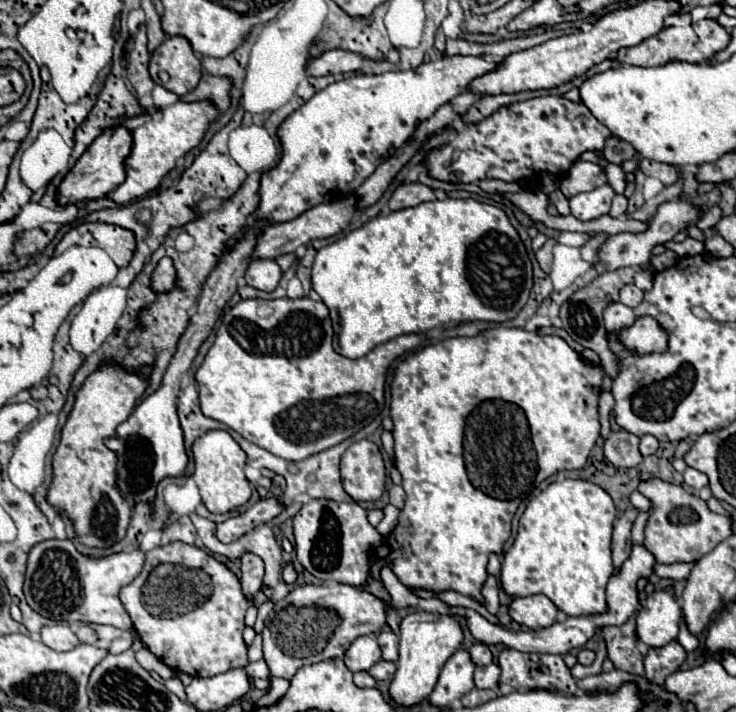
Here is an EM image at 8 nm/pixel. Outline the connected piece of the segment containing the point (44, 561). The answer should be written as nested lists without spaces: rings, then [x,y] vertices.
[[[46,540],[36,544],[28,556],[24,596],[32,610],[56,622],[94,622],[110,624],[120,630],[132,628],[132,622],[118,598],[118,590],[130,584],[144,566],[140,550],[120,552],[106,558],[86,558],[76,552],[70,540]]]

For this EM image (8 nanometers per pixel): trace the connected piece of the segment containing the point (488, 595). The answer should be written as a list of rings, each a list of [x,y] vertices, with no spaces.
[[[490,576],[490,578],[484,582],[482,594],[484,594],[484,598],[486,598],[488,610],[490,610],[492,614],[496,614],[496,612],[498,612],[498,606],[500,606],[500,602],[498,602],[498,580],[496,580],[496,576]]]

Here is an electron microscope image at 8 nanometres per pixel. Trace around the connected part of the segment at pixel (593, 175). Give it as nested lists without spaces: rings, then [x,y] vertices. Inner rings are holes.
[[[576,162],[568,174],[562,178],[560,182],[560,190],[566,198],[572,198],[580,192],[590,192],[598,186],[604,186],[608,180],[606,180],[606,174],[604,174],[604,168],[594,164],[594,162]]]

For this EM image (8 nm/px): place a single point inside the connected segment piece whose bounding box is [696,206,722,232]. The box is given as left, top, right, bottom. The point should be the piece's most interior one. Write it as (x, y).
(714, 214)

